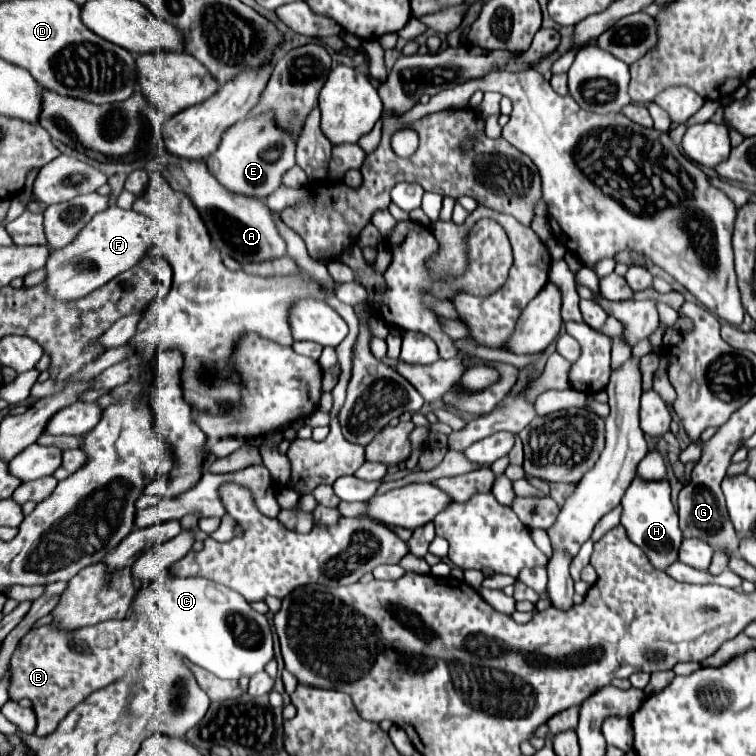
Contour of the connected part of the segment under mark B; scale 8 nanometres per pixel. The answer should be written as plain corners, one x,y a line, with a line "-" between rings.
112,619
84,629
56,629
56,625
42,625
22,637
14,657
10,659
10,699
18,701
28,697
38,717
34,735
46,737
56,731
58,723
82,703
90,693
102,689
128,673
140,661
138,657
138,631
132,619

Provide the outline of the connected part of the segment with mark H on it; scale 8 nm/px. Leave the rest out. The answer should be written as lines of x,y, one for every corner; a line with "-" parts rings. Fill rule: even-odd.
636,477
622,499
622,525
628,537
648,555
656,569
666,569
678,559
678,549
682,543
682,531
678,527
678,513
670,501
670,483
666,479
646,481

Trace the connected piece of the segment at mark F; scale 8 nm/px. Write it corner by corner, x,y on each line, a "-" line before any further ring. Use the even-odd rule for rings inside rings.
108,207
98,213
72,241
62,249
54,249
48,255
48,277
44,279
48,293
60,301
74,301
86,297
88,293
100,289
116,275
132,269
140,259
148,253
150,247
156,245
156,233
152,231
152,223
142,213
132,209

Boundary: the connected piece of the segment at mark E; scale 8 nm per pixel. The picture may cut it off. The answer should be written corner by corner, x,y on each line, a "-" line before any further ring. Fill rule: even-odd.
262,113
260,117
246,117
232,125
206,163
214,177
230,191
264,201
276,187
280,187
282,175
296,165
294,151
296,139
288,129
280,129
280,125
272,121
272,113

